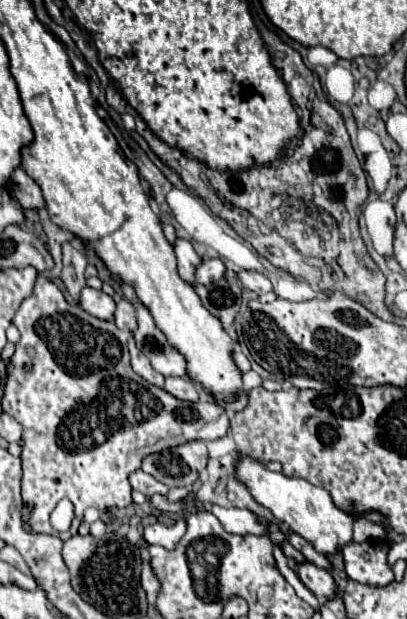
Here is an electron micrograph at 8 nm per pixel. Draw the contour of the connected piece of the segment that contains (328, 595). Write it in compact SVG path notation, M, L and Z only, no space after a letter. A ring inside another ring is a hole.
M302 563L302 565L296 565L298 569L298 577L300 581L320 599L324 601L332 601L336 599L336 591L338 591L338 585L334 581L334 577L330 575L330 571L326 569L320 569L312 563Z

